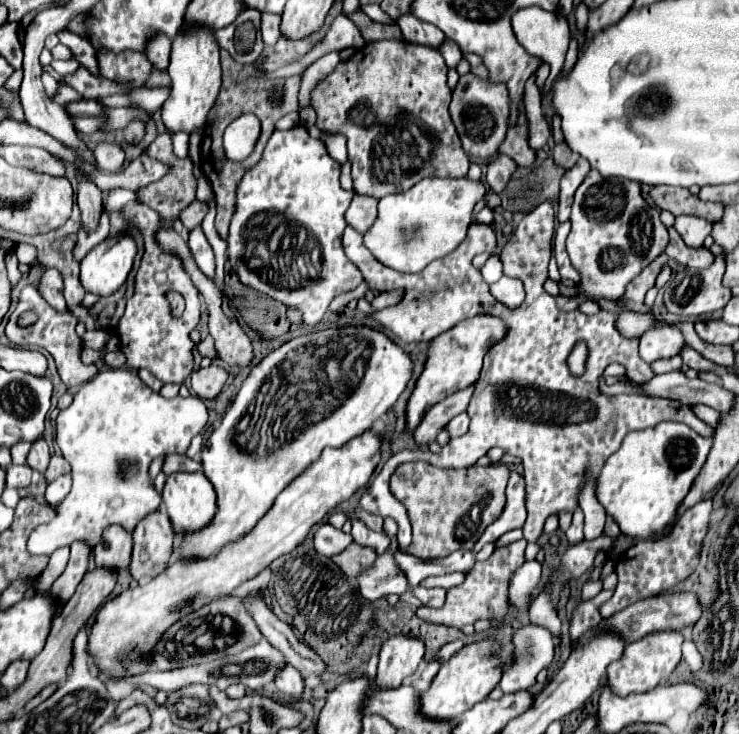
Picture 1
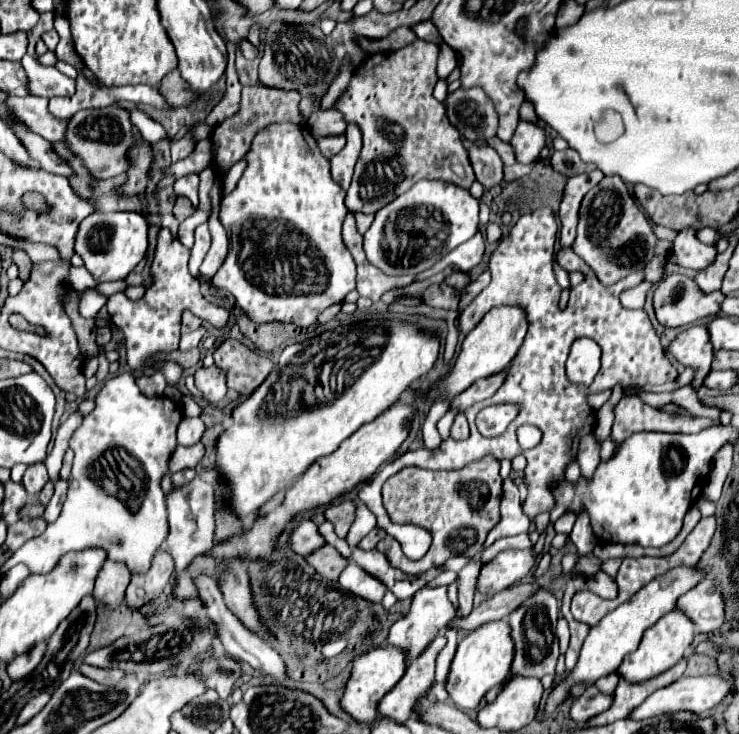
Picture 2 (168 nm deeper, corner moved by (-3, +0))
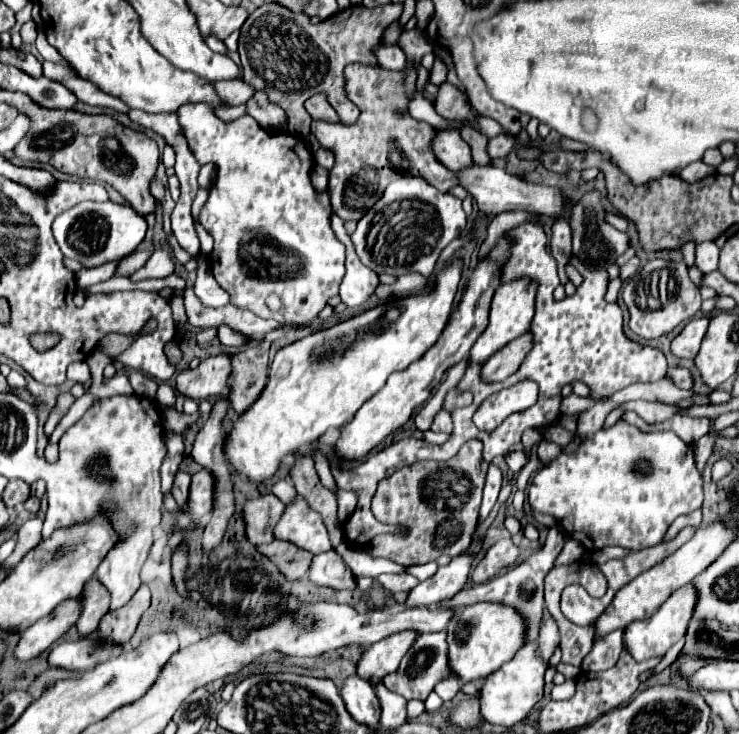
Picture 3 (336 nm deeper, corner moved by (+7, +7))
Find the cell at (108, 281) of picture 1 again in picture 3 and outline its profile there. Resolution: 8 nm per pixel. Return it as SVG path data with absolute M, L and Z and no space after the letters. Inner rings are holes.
M82 202L74 208L60 214L52 224L56 242L64 256L78 260L82 266L102 266L106 262L114 262L132 254L136 246L146 236L146 220L138 212L134 212L128 204L108 202Z

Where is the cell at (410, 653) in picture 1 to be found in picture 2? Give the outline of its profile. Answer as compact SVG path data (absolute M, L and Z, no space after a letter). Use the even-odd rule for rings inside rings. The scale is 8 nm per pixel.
M446 585L444 587L434 587L434 589L422 587L414 595L410 611L392 625L390 635L388 635L388 643L394 645L394 647L398 647L398 649L402 649L408 659L414 659L438 635L438 631L442 627L446 627L456 615L458 615L458 607L452 605L452 601L448 599L448 587Z

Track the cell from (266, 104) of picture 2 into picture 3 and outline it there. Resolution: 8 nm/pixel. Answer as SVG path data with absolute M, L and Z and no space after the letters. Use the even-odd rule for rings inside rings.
M254 92L254 96L246 102L246 112L250 116L254 116L262 126L266 128L282 128L288 120L286 112L280 108L280 104L274 104L268 100L266 92Z

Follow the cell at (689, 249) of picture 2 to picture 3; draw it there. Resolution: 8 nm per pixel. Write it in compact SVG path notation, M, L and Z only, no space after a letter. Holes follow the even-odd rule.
M704 242L696 246L696 266L706 274L718 268L718 246Z

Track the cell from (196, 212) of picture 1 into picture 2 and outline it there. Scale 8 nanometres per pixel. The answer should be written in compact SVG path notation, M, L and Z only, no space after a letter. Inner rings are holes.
M176 197L176 203L174 203L174 217L178 221L184 221L188 215L194 213L194 207L190 205L190 201L186 197Z

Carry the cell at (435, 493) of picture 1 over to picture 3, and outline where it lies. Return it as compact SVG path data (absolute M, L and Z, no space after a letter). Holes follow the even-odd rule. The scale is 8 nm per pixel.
M468 440L448 462L418 462L400 468L380 480L372 498L372 512L384 524L408 524L408 536L380 534L366 552L372 558L388 558L398 564L426 564L438 556L460 556L478 526L478 508L488 462L482 456L482 442Z

